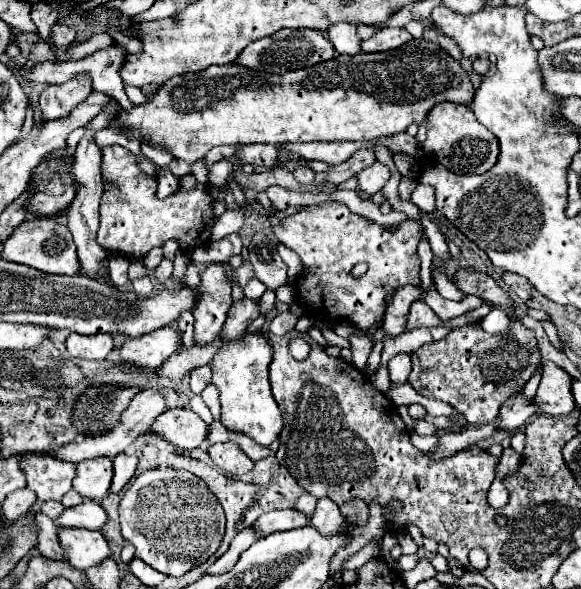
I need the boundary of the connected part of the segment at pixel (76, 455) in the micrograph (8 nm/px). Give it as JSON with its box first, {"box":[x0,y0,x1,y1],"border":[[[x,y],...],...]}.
{"box":[48,389,166,463],"border":[[[148,389],[148,391],[140,391],[128,405],[128,409],[124,409],[124,415],[120,417],[120,421],[116,423],[116,429],[108,429],[108,433],[96,435],[96,437],[84,437],[80,443],[78,441],[70,441],[60,445],[58,449],[54,449],[54,453],[48,453],[50,457],[58,459],[58,461],[68,461],[68,463],[80,463],[86,459],[96,459],[96,457],[116,457],[118,453],[122,453],[140,433],[144,433],[148,429],[148,425],[152,425],[152,421],[164,411],[166,407],[166,399],[160,391],[156,389]]]}

